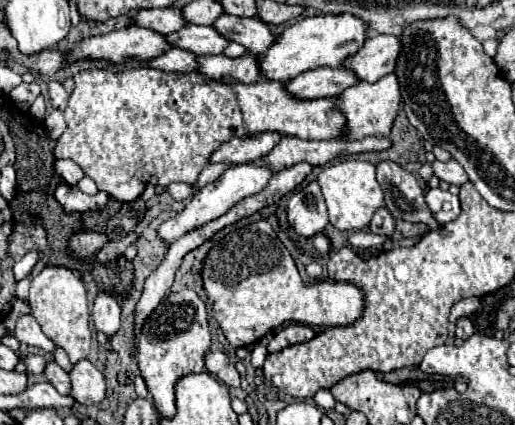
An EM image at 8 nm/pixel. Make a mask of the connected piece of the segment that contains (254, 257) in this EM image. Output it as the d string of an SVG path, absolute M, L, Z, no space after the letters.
M261 219L243 229L227 233L217 245L213 245L203 261L201 269L203 289L207 299L213 303L213 315L225 335L225 339L233 347L245 347L257 343L265 333L283 325L285 321L303 323L303 325L323 325L323 327L337 327L337 325L351 325L363 313L363 295L361 291L346 282L332 280L320 281L313 285L305 285L293 257L285 249L285 245L277 239L271 225Z

